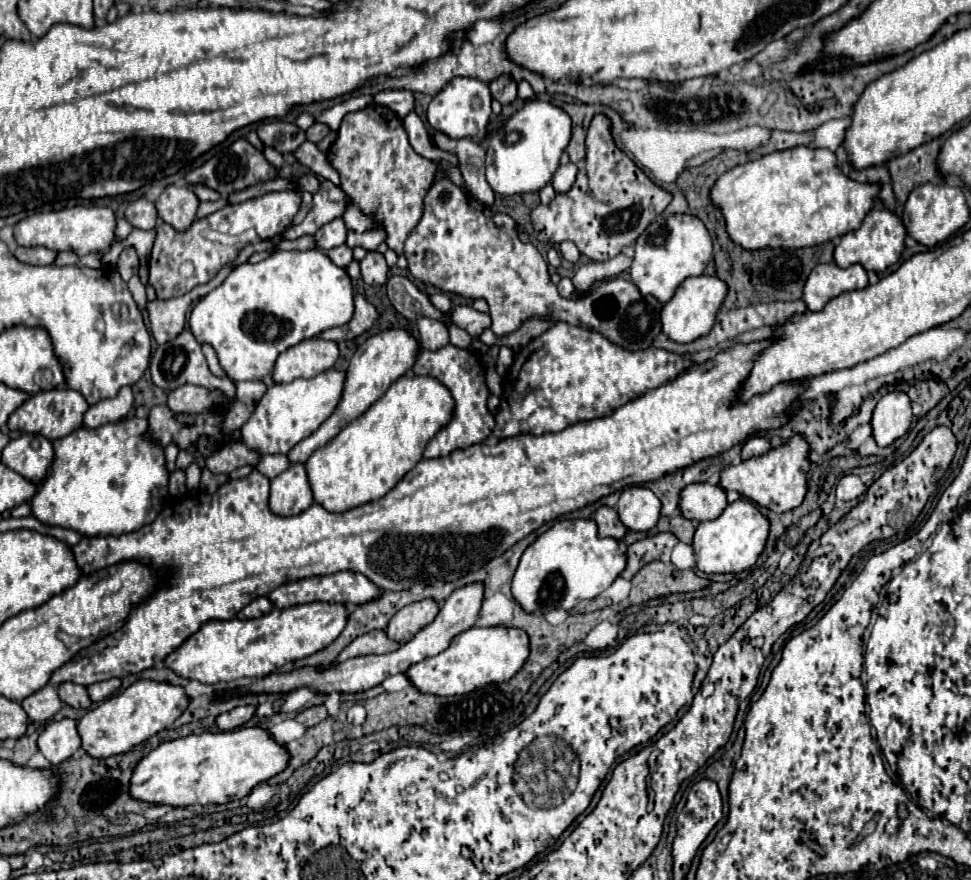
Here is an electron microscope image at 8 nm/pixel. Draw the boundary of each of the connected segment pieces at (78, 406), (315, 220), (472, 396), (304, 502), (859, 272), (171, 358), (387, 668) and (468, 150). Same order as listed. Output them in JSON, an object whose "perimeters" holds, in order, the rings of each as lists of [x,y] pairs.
{"perimeters":[[[[54,388],[48,392],[38,392],[30,396],[7,421],[10,431],[30,432],[30,434],[42,434],[48,440],[58,440],[68,436],[72,430],[82,426],[82,416],[88,410],[88,402],[84,396],[70,388]]],[[[322,180],[322,186],[320,190],[314,194],[314,200],[312,200],[312,208],[310,212],[306,214],[304,222],[294,226],[294,228],[288,228],[284,232],[284,238],[288,240],[296,240],[300,236],[306,236],[306,234],[314,234],[320,226],[328,224],[332,218],[342,218],[344,210],[350,206],[350,198],[348,194],[344,194],[344,190],[328,180]]],[[[452,344],[444,346],[442,350],[436,350],[436,352],[430,352],[430,350],[420,350],[418,356],[416,356],[416,362],[412,366],[414,374],[428,374],[428,376],[436,376],[454,396],[454,402],[456,402],[456,408],[454,408],[454,418],[448,426],[444,426],[426,446],[424,450],[424,458],[440,458],[440,456],[448,456],[452,450],[456,448],[466,448],[466,446],[472,446],[472,444],[478,444],[478,442],[484,442],[496,422],[494,422],[494,416],[488,412],[486,408],[486,400],[490,396],[488,388],[486,388],[486,382],[484,382],[484,366],[482,362],[478,360],[478,356],[470,350],[462,350],[462,348],[456,348]]],[[[292,464],[270,482],[270,510],[280,516],[304,512],[314,502],[304,464]]],[[[834,262],[816,264],[804,284],[804,302],[808,310],[822,310],[832,298],[850,292],[862,290],[868,286],[866,270],[860,264],[850,268],[840,268]]],[[[184,330],[176,340],[156,348],[156,352],[152,354],[152,360],[150,360],[150,372],[152,372],[154,384],[164,388],[164,390],[174,390],[174,388],[184,386],[184,384],[198,384],[198,386],[206,386],[210,390],[220,388],[220,390],[224,390],[224,394],[228,398],[234,398],[232,380],[230,378],[216,378],[208,370],[208,364],[206,364],[206,358],[202,354],[202,348],[200,348],[200,344],[196,342],[196,338],[192,336],[190,330]]],[[[472,582],[466,584],[462,588],[456,588],[440,606],[438,616],[434,618],[432,624],[424,626],[410,642],[402,644],[398,650],[390,652],[390,654],[370,654],[370,656],[358,656],[358,658],[350,658],[346,662],[340,664],[332,664],[326,668],[300,668],[300,670],[292,670],[292,672],[282,672],[282,674],[268,674],[264,678],[254,680],[250,686],[244,688],[236,688],[228,694],[246,694],[246,692],[292,692],[298,688],[314,688],[322,694],[330,694],[330,692],[364,692],[370,690],[378,684],[382,684],[388,676],[398,674],[398,672],[406,672],[412,664],[422,662],[424,658],[436,656],[442,650],[446,650],[452,642],[452,638],[468,628],[472,628],[476,624],[476,620],[480,618],[480,608],[482,608],[482,600],[484,600],[484,584],[482,582]]],[[[434,132],[434,144],[436,144],[436,148],[458,156],[459,169],[465,181],[467,192],[470,192],[482,204],[490,206],[494,202],[494,192],[488,186],[485,176],[485,148],[468,140],[468,138],[454,140],[454,138],[448,138],[446,134],[440,134],[440,132]]]]}

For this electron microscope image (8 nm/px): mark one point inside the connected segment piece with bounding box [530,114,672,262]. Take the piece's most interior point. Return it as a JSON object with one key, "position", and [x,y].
{"position":[605,210]}

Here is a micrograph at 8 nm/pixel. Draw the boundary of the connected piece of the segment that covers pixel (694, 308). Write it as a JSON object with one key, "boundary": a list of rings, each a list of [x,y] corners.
{"boundary":[[[700,274],[700,276],[686,278],[678,286],[672,300],[666,302],[666,306],[662,308],[660,318],[662,318],[664,334],[676,342],[692,342],[692,340],[708,334],[716,320],[716,312],[722,306],[722,300],[726,298],[726,292],[728,292],[728,284],[720,282],[720,278],[716,278],[716,276]]]}

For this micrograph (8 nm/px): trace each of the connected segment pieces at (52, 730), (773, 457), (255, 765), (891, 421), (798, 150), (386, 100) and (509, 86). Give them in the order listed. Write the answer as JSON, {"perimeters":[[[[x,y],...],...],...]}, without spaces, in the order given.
{"perimeters":[[[[62,718],[48,724],[38,738],[40,752],[54,766],[68,760],[80,748],[80,744],[82,742],[76,730],[76,720],[72,718]]],[[[794,436],[786,444],[772,448],[768,454],[758,458],[748,458],[738,466],[726,466],[720,472],[720,482],[724,490],[736,490],[742,496],[754,500],[758,506],[764,506],[772,512],[788,512],[802,504],[806,496],[806,472],[808,472],[808,444],[802,436]]],[[[260,726],[240,728],[232,732],[202,732],[198,736],[186,736],[172,742],[164,742],[154,748],[148,756],[144,756],[134,774],[132,774],[132,796],[136,800],[144,800],[150,804],[166,804],[166,806],[190,806],[190,804],[228,804],[232,800],[240,800],[250,794],[250,790],[268,778],[280,774],[288,766],[288,750],[278,744],[272,734]]],[[[888,392],[880,398],[872,414],[872,434],[878,446],[890,446],[904,436],[912,422],[910,398],[904,392]]],[[[794,146],[786,150],[776,150],[756,160],[748,160],[746,164],[734,166],[726,174],[722,174],[712,188],[712,202],[722,210],[730,238],[746,250],[806,248],[836,240],[856,230],[856,226],[860,226],[864,216],[878,202],[878,192],[880,184],[862,184],[848,178],[838,166],[836,154],[832,150]]],[[[384,90],[374,96],[376,104],[382,104],[404,118],[408,112],[414,110],[414,94],[410,90]]],[[[500,76],[494,82],[490,82],[492,98],[498,100],[502,106],[516,100],[516,82],[510,76]]]]}

